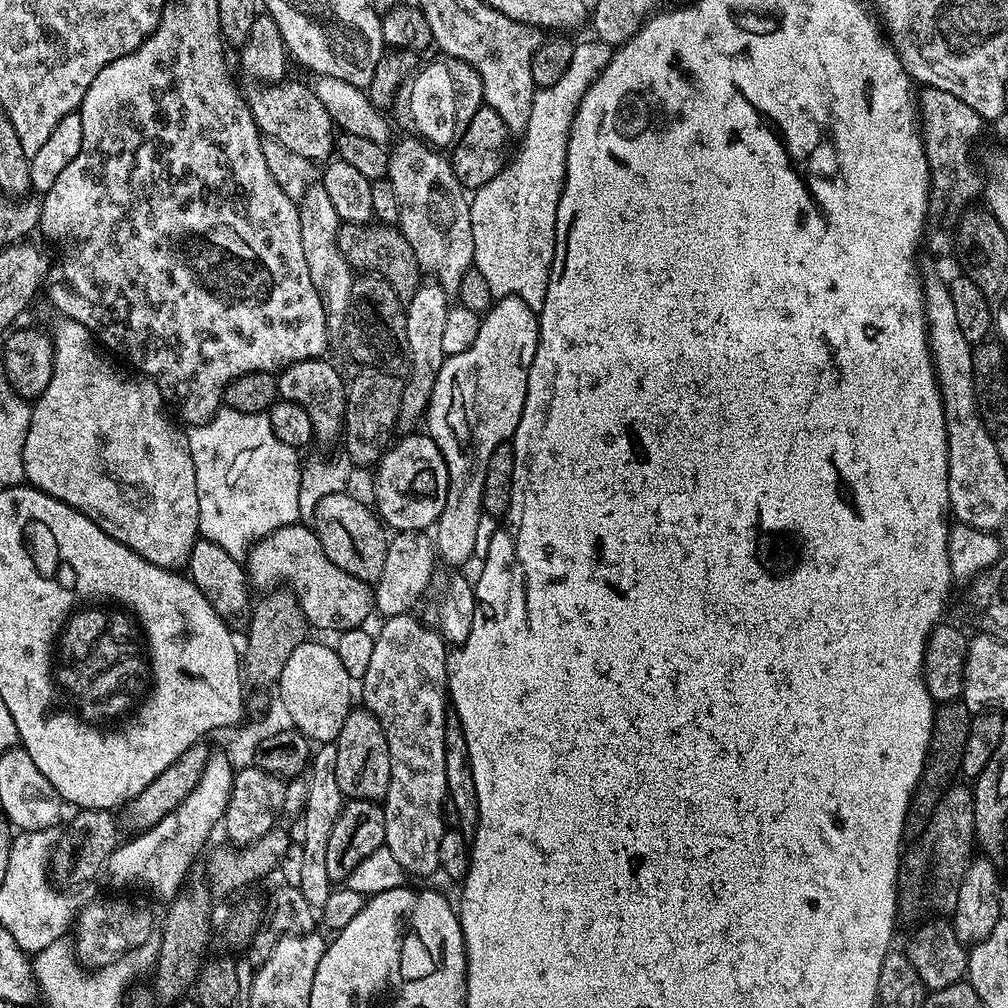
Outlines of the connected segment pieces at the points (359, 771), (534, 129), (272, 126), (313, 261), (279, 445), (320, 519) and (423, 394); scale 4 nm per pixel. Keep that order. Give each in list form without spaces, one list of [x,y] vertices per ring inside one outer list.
[[[364,706],[353,707],[335,745],[334,778],[338,778],[340,793],[348,800],[383,801],[390,786],[390,752],[386,734],[375,714]]]
[[[595,38],[579,41],[574,50],[574,58],[570,58],[570,66],[566,66],[566,74],[562,74],[562,78],[558,78],[554,86],[536,88],[533,91],[530,118],[519,137],[520,149],[517,152],[515,149],[514,155],[496,177],[471,193],[470,222],[474,230],[472,263],[482,272],[488,291],[493,297],[516,296],[525,306],[533,310],[538,310],[546,298],[548,269],[552,267],[556,245],[558,202],[564,189],[568,131],[581,98],[586,94],[586,90],[592,88],[593,82],[600,76],[600,71],[610,62],[613,51],[613,45]]]
[[[285,78],[275,82],[264,82],[260,88],[252,88],[246,92],[246,103],[252,112],[257,128],[267,139],[286,146],[286,150],[294,150],[294,154],[302,154],[302,158],[313,162],[324,162],[334,152],[334,125],[330,114],[326,114],[326,106],[318,102],[315,91],[296,80]]]
[[[319,191],[314,202],[307,201],[299,209],[299,225],[301,227],[302,254],[305,255],[306,266],[309,267],[310,280],[314,290],[318,293],[326,314],[327,332],[331,339],[340,338],[345,326],[345,316],[353,301],[352,282],[353,269],[337,250],[337,231],[340,229],[340,220],[330,198],[325,192]]]
[[[221,407],[211,420],[189,427],[186,435],[190,454],[194,458],[200,536],[203,539],[212,540],[234,559],[243,561],[248,549],[262,537],[299,521],[298,492],[302,460],[301,457],[296,457],[299,456],[297,449],[274,438],[274,430],[267,414],[242,414],[238,410]]]
[[[345,491],[328,494],[326,498],[322,498],[314,506],[310,527],[315,532],[318,542],[322,542],[322,550],[326,550],[326,558],[330,558],[330,562],[334,562],[338,570],[344,570],[346,574],[372,586],[382,574],[390,536],[375,511],[367,503],[364,505],[362,501],[355,500],[350,495]]]
[[[425,279],[414,290],[414,298],[406,301],[406,342],[408,343],[409,361],[424,360],[428,368],[413,367],[406,377],[404,401],[400,407],[405,417],[416,416],[425,411],[432,398],[432,387],[436,381],[436,367],[444,363],[445,354],[442,350],[442,333],[445,329],[446,314],[450,307],[449,293],[445,292],[438,281]]]

